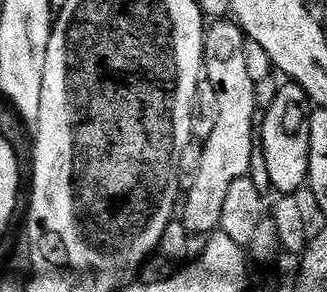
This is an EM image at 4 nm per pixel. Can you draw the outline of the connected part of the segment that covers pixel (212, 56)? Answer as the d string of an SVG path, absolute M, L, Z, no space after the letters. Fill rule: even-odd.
M220 18L207 25L204 34L204 72L207 83L216 91L218 118L214 122L214 130L203 141L204 153L200 156L200 165L195 165L194 168L196 174L194 186L186 189L186 199L182 204L183 224L193 237L200 235L203 237L219 229L222 205L226 203L226 193L229 192L230 185L238 182L238 178L249 175L251 170L254 129L258 124L256 116L258 103L256 83L246 70L245 43L244 32L239 24L231 19Z

